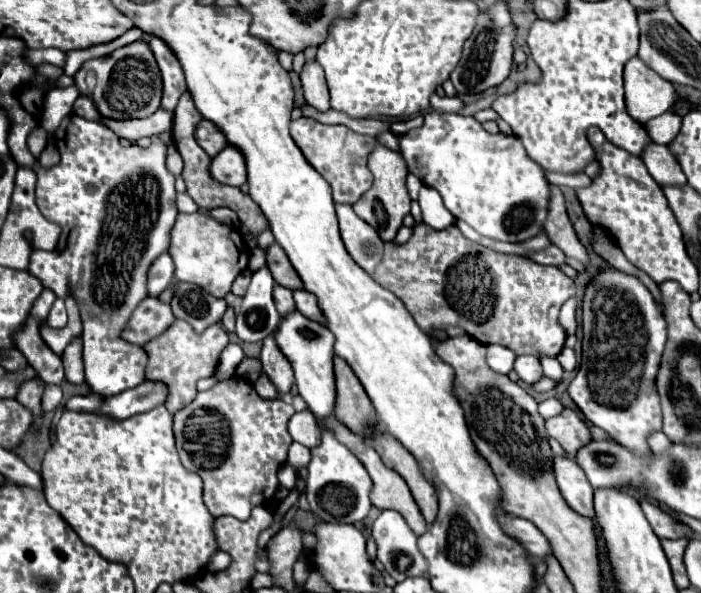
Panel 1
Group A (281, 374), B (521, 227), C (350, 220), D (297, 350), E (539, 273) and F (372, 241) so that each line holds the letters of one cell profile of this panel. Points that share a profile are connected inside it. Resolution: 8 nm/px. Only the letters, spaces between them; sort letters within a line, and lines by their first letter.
A
B
C F
D
E

